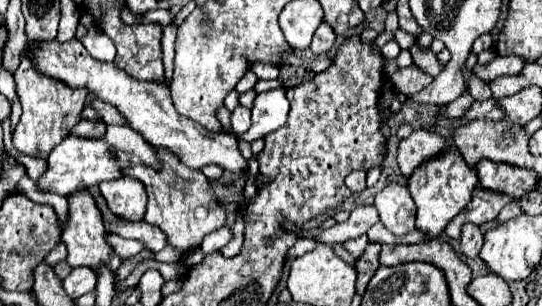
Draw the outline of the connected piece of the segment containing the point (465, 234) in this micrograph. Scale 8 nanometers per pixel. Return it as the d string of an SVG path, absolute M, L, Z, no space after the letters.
M472 223L464 225L462 227L462 237L460 237L460 253L464 257L470 257L470 259L478 257L480 247L482 247L482 239L484 239L484 235L476 225L472 225Z

